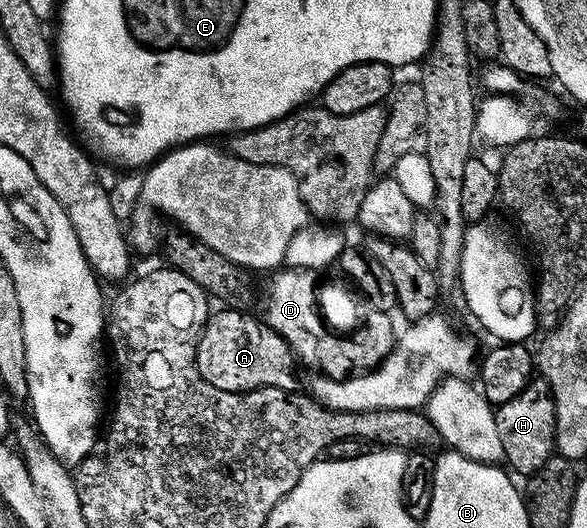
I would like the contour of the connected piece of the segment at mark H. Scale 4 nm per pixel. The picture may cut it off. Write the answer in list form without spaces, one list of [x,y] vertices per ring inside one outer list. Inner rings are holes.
[[[541,375],[531,379],[524,391],[520,391],[520,395],[497,406],[494,409],[494,418],[500,443],[504,447],[505,464],[515,474],[523,473],[523,478],[529,479],[533,473],[540,471],[540,467],[544,467],[544,463],[548,463],[550,457],[555,456],[556,403],[548,383]]]

